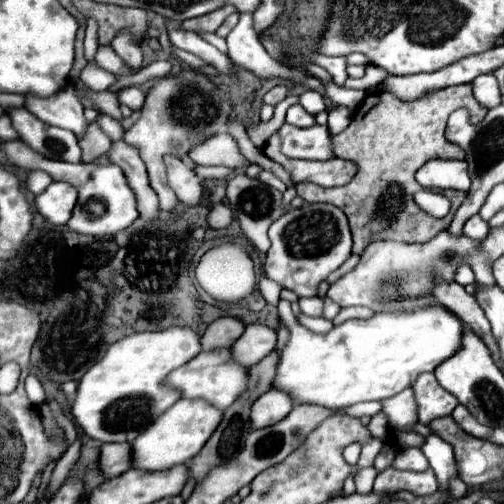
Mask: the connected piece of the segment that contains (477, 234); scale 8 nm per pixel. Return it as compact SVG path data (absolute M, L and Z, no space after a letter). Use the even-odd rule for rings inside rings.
M471 216L463 226L463 234L469 236L469 238L483 240L487 236L487 232L489 232L489 226L481 216Z

